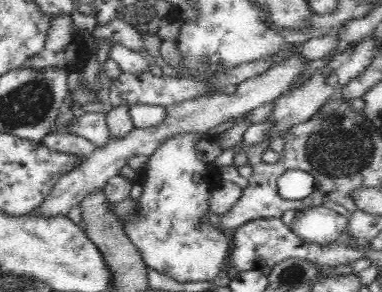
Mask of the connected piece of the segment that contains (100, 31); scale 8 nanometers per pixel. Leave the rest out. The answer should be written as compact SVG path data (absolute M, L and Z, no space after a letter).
M122 17L104 25L96 25L90 36L95 41L98 39L98 42L111 39L135 52L140 52L144 48L144 42L137 29L126 23Z

